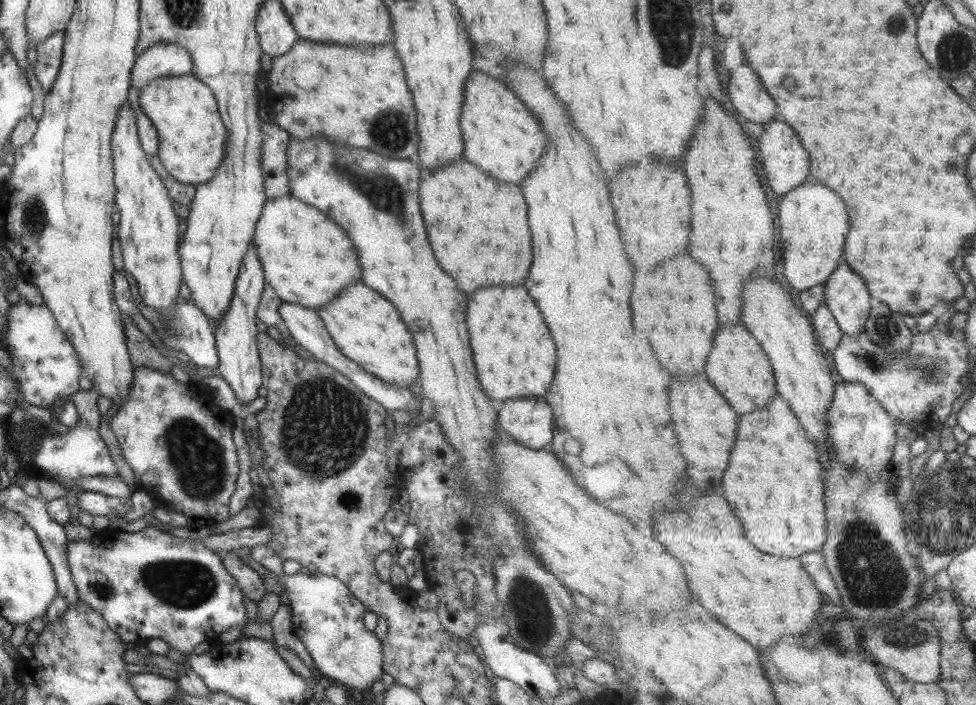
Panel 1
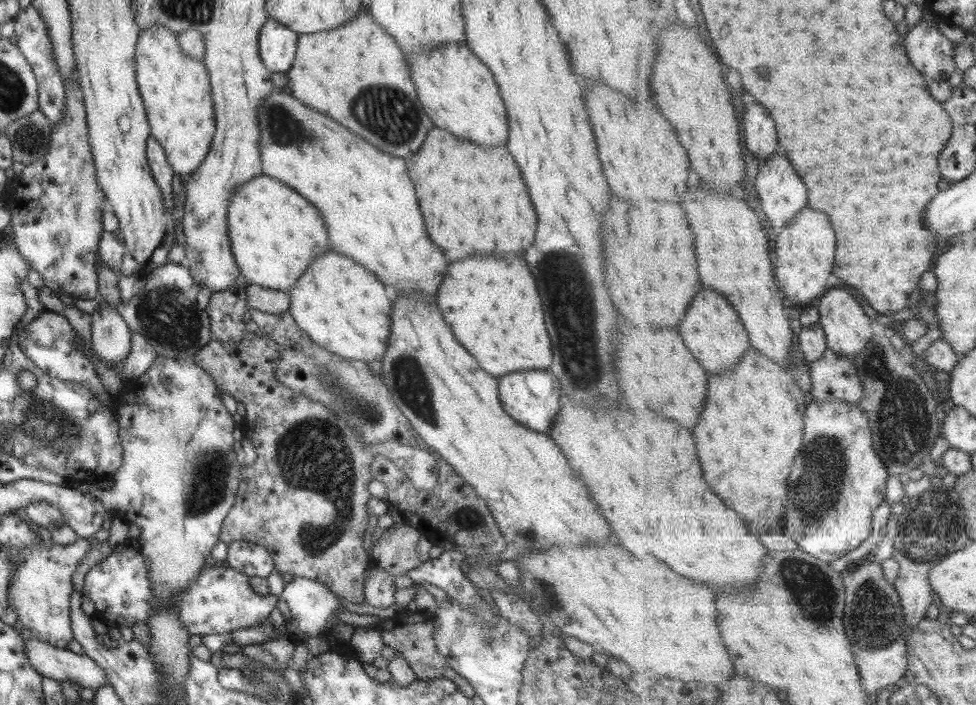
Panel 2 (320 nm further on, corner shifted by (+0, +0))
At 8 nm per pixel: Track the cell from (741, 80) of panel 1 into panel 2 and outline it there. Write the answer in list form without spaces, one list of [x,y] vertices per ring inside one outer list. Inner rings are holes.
[[[761,104],[751,106],[742,117],[745,129],[746,148],[754,155],[770,160],[777,150],[777,130],[775,120],[769,116],[769,110]]]

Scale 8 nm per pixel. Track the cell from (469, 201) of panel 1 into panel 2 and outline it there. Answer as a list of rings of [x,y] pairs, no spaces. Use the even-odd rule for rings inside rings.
[[[433,127],[413,158],[404,158],[408,177],[414,186],[415,196],[419,202],[420,213],[425,222],[425,230],[433,244],[443,250],[447,262],[465,258],[465,256],[501,256],[515,254],[525,250],[535,234],[535,210],[529,202],[529,194],[521,180],[517,164],[509,156],[505,145],[477,146],[463,139],[455,138],[439,127]]]

